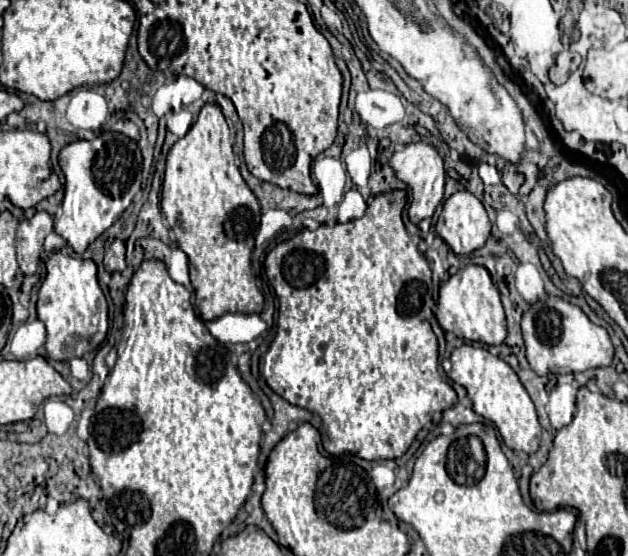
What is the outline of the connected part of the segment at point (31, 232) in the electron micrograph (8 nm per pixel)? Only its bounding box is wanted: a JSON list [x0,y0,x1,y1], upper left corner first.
[16,211,54,275]

